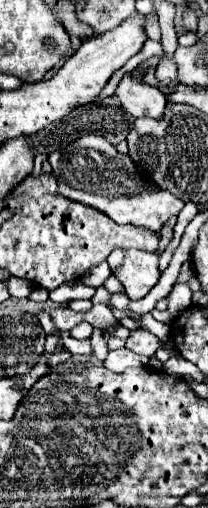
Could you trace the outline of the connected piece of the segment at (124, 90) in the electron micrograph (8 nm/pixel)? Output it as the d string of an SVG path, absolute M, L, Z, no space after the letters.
M125 74L123 80L117 86L117 96L121 100L121 106L133 114L135 118L161 118L165 112L165 94L157 88L151 88L147 84L139 84L133 80L133 76Z

